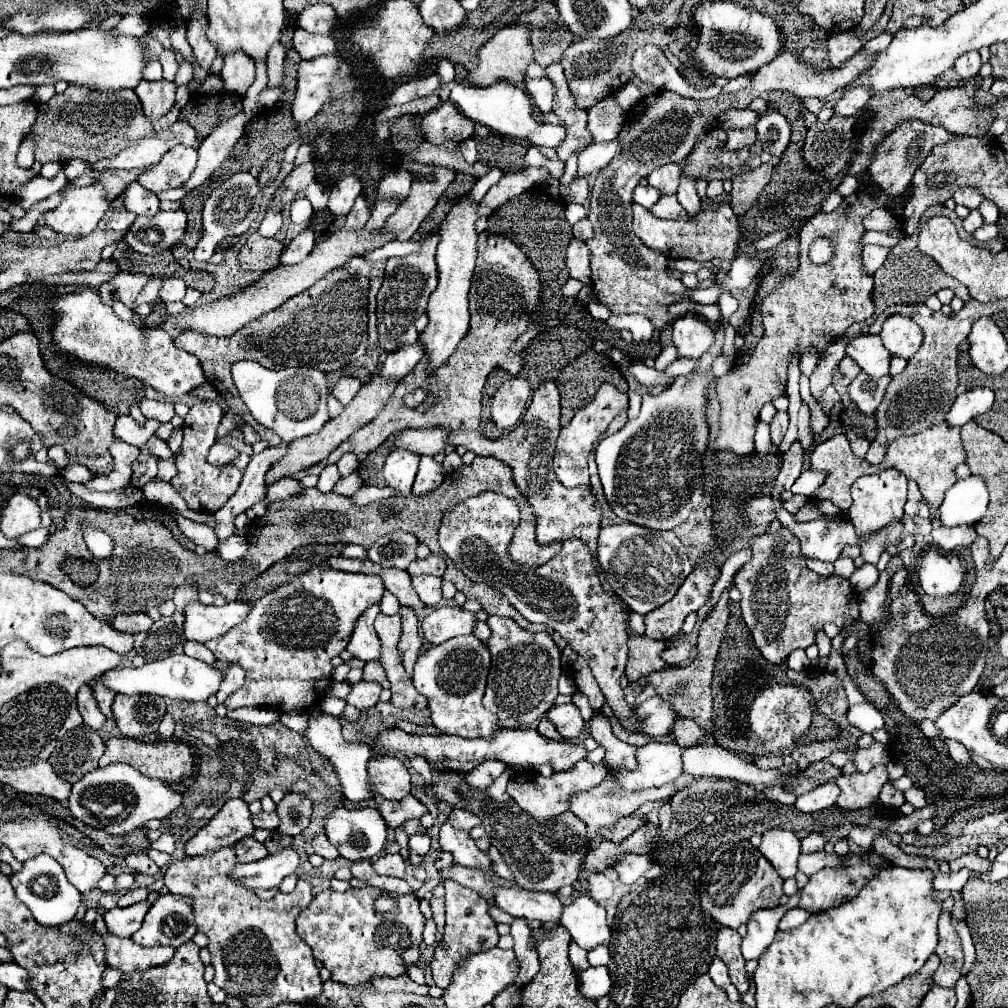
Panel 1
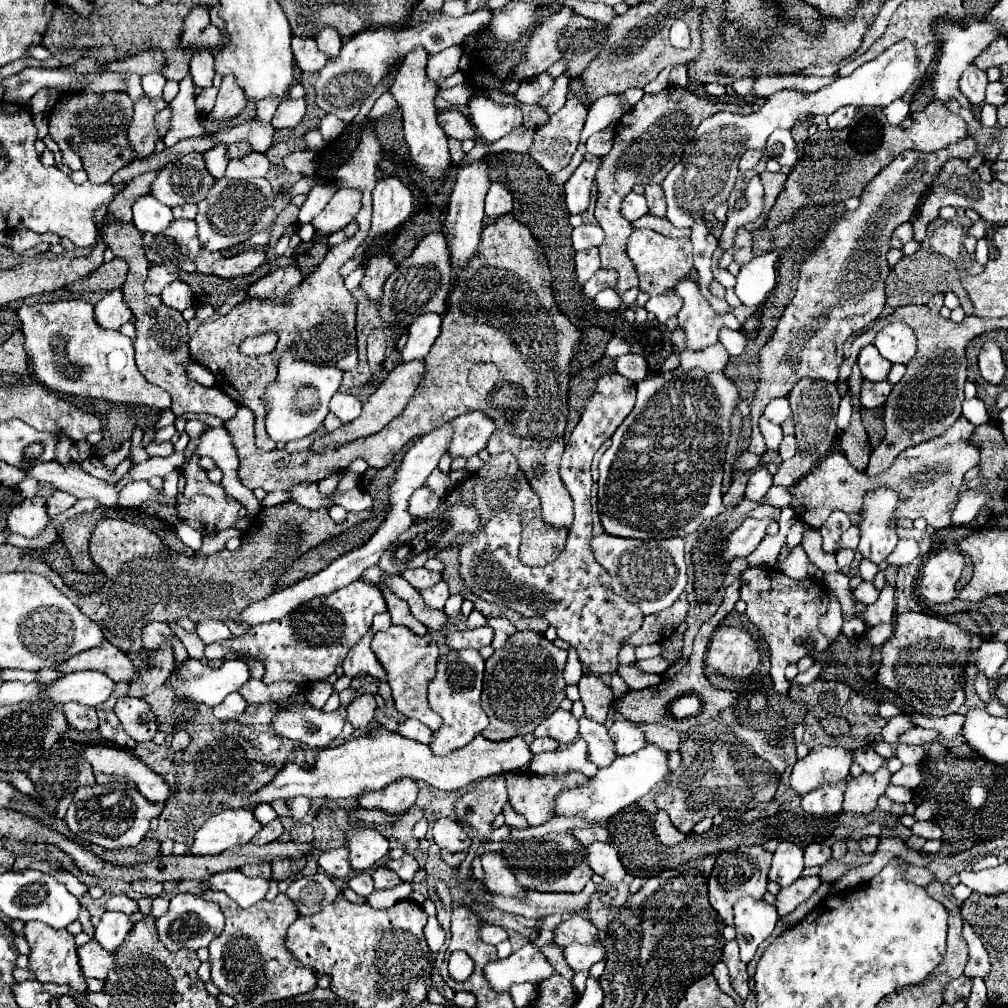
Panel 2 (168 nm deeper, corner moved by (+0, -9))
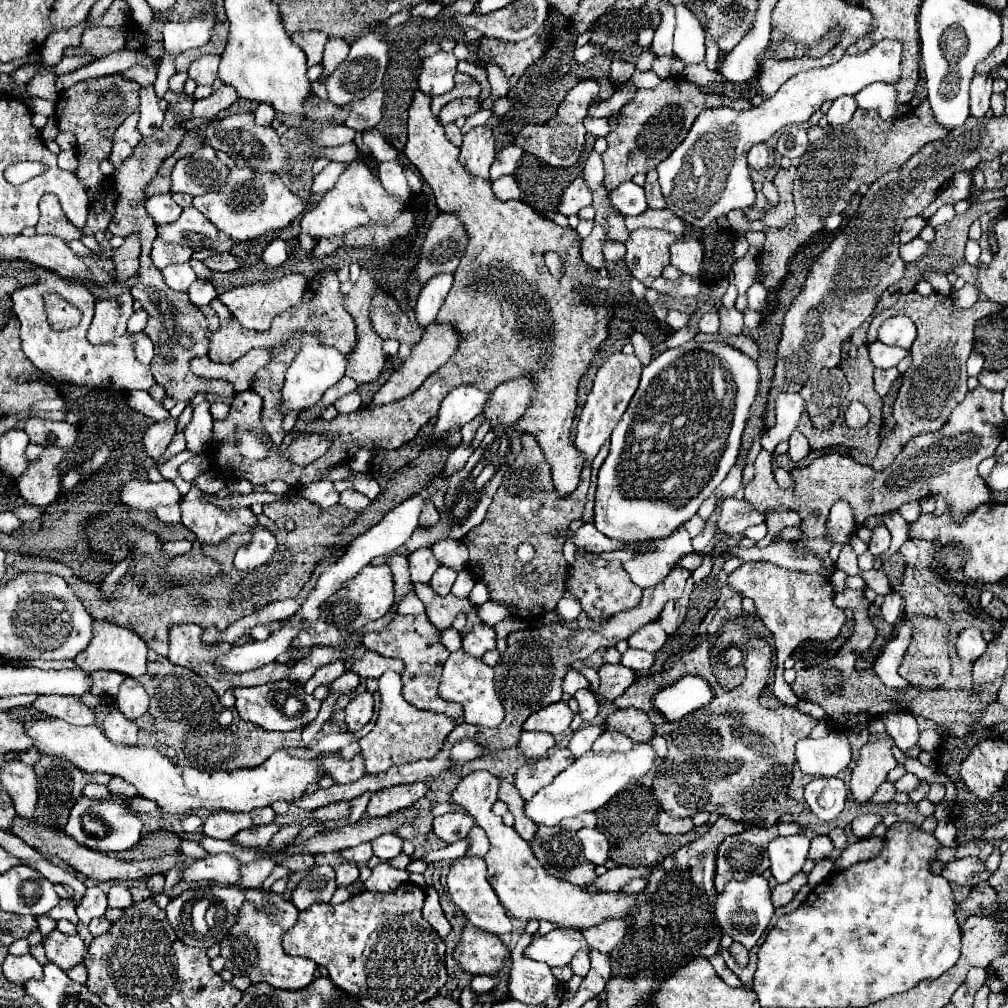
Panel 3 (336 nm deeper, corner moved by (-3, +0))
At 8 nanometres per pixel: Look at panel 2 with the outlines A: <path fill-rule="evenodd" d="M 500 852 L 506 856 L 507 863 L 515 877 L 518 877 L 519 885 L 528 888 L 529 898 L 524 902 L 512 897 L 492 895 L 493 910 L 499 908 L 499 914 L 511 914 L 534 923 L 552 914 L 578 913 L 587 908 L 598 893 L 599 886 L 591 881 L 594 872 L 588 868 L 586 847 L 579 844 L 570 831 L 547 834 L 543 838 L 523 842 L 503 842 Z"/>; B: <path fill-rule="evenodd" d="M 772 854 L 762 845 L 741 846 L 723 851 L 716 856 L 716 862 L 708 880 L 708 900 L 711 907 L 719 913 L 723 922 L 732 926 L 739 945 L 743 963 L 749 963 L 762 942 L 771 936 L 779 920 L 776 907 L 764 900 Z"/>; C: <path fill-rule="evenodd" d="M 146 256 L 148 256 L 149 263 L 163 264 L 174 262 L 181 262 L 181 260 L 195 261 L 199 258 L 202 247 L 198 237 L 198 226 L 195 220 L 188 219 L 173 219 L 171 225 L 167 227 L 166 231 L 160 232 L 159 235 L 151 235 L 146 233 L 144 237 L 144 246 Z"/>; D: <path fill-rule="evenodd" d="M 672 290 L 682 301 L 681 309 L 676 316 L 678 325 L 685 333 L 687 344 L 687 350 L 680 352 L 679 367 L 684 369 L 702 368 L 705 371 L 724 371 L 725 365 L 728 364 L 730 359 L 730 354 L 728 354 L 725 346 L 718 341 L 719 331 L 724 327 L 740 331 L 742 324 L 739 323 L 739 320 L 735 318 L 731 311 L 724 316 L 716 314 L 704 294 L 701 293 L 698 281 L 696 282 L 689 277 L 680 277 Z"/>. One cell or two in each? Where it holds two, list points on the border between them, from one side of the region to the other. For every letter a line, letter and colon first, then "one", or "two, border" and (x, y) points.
A: two, border (590, 881), (582, 889), (575, 892), (529, 891)
B: two, border (762, 899), (757, 899), (751, 895), (744, 895), (732, 907), (732, 925)
C: one
D: two, border (717, 341), (702, 349), (687, 349)

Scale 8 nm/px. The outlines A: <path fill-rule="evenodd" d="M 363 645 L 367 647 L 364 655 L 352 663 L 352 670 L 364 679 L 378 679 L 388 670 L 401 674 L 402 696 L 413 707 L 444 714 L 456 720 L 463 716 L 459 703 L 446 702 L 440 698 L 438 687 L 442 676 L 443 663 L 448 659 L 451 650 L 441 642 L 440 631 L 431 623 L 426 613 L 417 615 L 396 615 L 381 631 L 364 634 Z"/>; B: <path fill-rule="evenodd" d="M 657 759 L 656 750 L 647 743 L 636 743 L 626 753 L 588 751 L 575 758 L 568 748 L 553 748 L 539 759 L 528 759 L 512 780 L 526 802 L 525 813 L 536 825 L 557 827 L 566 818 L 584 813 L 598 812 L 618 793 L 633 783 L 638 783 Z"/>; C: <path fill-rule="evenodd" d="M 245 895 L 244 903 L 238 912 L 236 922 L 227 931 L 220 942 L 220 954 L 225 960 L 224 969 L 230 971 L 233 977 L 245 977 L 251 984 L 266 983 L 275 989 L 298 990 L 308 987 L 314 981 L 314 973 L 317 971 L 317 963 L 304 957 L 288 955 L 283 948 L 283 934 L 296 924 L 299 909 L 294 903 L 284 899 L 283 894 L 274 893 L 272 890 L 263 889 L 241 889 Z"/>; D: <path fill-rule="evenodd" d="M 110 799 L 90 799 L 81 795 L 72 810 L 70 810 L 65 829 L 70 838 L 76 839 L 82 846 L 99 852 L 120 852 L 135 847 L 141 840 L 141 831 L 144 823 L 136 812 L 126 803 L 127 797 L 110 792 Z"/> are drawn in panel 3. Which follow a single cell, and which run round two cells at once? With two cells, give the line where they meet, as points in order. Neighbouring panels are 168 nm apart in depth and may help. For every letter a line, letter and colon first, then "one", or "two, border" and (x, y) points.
A: two, border (367, 650), (370, 649), (388, 657), (397, 657), (404, 666), (403, 671), (400, 673)
B: two, border (575, 758), (551, 781), (526, 802)
C: one
D: one

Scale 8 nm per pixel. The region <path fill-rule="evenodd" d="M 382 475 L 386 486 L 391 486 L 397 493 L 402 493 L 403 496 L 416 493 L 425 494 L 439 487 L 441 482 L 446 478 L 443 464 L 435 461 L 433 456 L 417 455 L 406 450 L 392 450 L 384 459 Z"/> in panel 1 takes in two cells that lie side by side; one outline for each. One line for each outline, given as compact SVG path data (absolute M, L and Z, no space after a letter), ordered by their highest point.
M392 450L384 459L382 475L386 486L407 496L412 493L412 485L418 471L420 455L406 450Z
M420 456L418 471L412 485L412 492L425 494L439 487L441 482L446 478L443 464L435 461L433 456Z

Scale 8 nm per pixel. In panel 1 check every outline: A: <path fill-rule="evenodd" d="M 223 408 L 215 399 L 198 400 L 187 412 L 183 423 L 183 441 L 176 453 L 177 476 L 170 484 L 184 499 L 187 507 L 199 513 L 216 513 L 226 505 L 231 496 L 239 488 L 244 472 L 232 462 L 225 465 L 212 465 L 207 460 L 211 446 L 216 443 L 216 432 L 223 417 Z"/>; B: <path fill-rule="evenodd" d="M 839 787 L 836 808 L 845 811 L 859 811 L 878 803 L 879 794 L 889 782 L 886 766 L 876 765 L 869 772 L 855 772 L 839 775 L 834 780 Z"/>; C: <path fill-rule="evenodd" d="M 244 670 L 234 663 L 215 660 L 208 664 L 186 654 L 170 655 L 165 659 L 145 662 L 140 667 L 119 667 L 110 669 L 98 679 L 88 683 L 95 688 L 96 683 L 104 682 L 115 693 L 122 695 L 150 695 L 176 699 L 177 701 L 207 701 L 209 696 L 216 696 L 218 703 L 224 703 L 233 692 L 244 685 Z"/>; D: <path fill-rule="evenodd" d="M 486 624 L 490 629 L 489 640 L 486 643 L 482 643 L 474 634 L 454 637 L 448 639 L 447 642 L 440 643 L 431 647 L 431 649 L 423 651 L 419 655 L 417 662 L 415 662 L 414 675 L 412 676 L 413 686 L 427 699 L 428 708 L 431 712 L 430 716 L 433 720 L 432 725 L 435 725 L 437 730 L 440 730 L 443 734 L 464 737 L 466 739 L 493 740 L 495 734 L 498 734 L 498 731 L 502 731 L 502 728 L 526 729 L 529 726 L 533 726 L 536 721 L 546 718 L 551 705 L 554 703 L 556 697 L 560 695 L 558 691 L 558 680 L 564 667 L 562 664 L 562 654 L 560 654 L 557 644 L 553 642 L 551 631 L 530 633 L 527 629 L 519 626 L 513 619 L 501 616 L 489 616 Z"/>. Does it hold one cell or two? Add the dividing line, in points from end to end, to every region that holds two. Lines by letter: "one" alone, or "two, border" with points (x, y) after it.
A: one
B: one
C: two, border (211, 664), (214, 669), (219, 670), (223, 674), (216, 695)
D: two, border (486, 643), (491, 659), (481, 702), (497, 716), (498, 723), (502, 727)

